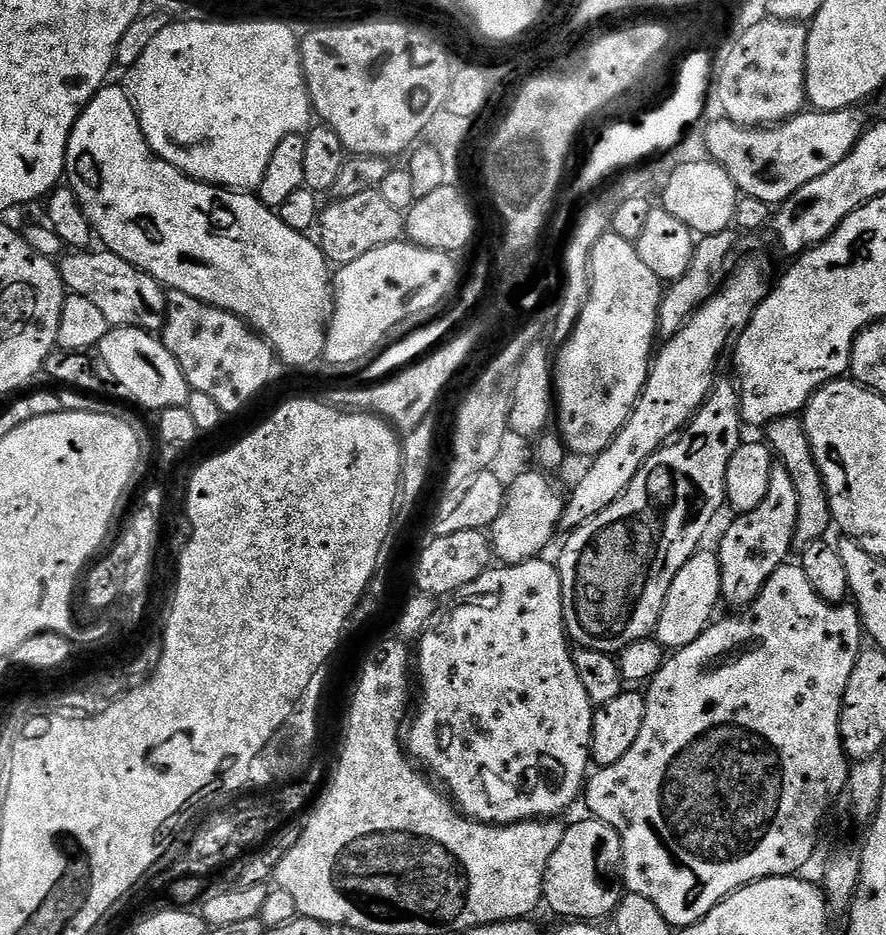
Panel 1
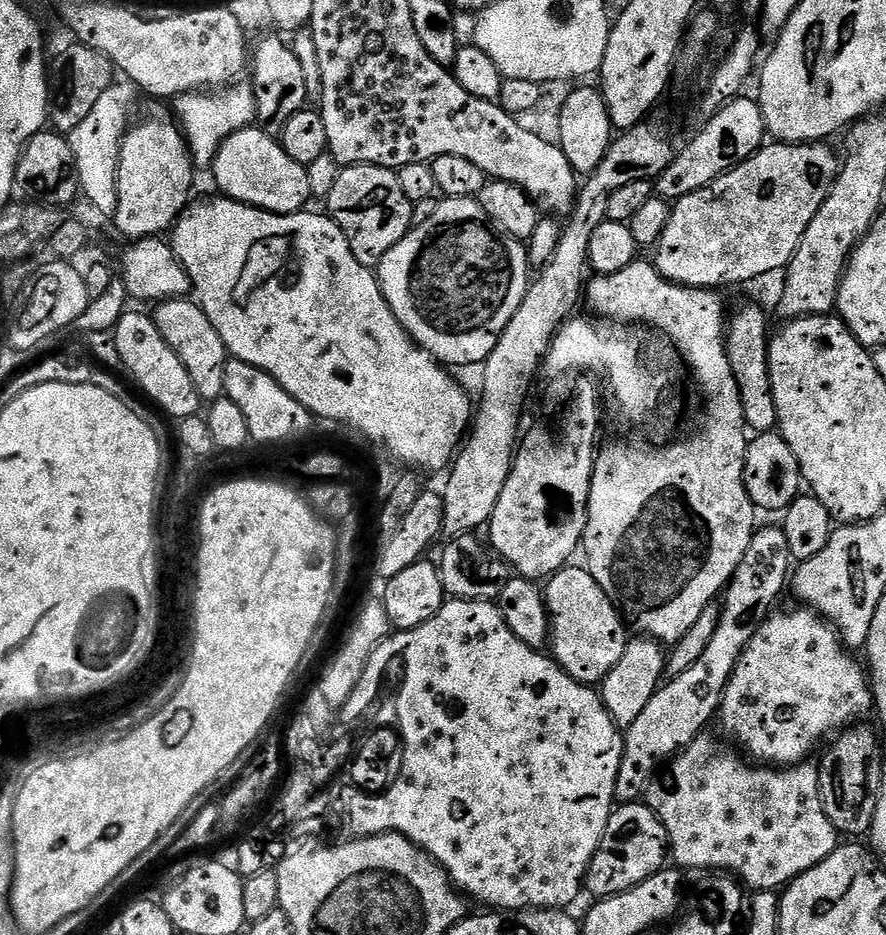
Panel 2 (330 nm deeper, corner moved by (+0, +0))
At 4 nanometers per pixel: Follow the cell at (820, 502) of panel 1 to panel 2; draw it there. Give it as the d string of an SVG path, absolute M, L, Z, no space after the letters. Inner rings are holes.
M740 304L736 313L726 320L726 339L728 341L728 357L730 370L734 370L734 378L738 382L738 394L742 398L742 414L746 418L749 429L753 433L771 432L777 427L776 407L774 406L774 390L770 382L770 366L768 365L768 316L756 304Z

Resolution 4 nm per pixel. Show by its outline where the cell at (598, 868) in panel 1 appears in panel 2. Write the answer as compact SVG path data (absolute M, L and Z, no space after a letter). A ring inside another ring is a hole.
M647 802L620 804L608 819L606 834L584 876L584 888L592 898L617 896L661 871L669 856L668 835L651 806Z

